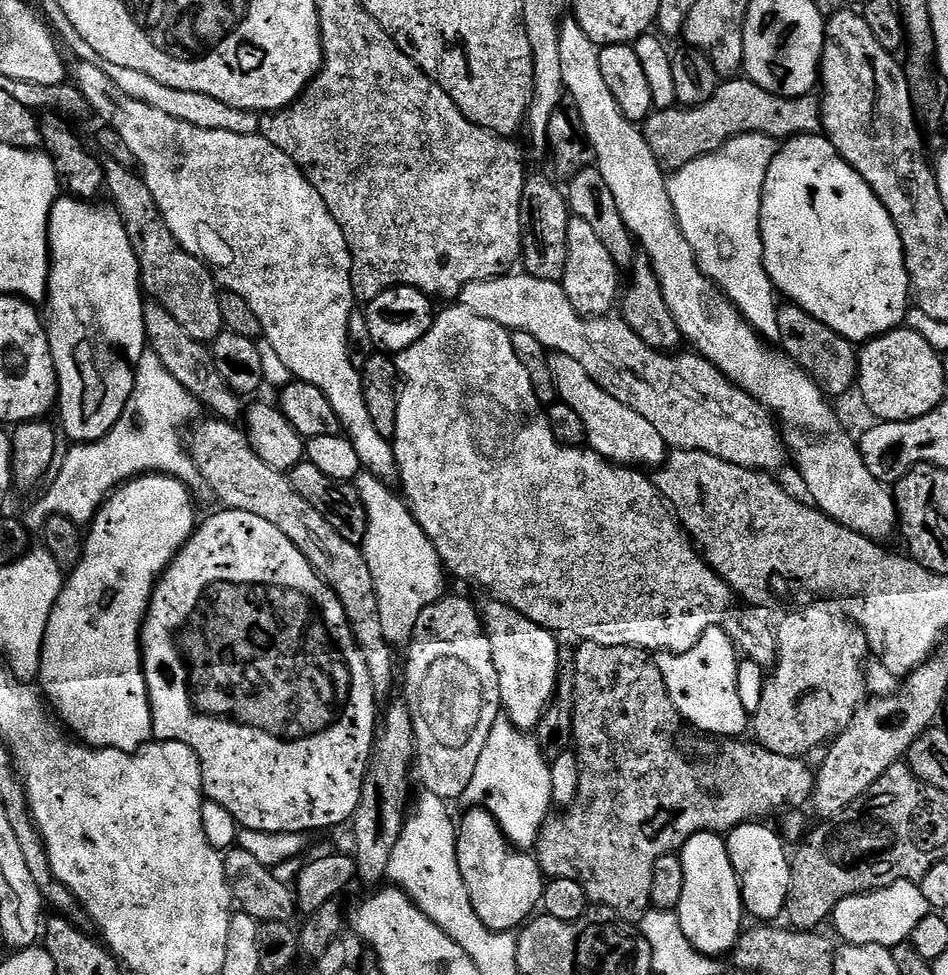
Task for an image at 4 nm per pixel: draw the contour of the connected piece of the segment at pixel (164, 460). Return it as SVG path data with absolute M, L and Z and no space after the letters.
M144 351L136 367L134 390L130 402L126 402L126 410L122 410L122 418L118 418L112 429L98 441L100 464L94 465L92 472L71 472L68 468L60 473L57 471L52 489L32 508L33 522L40 526L49 516L69 516L75 524L91 525L105 500L121 484L145 474L172 476L193 490L203 489L206 483L186 447L185 436L189 425L201 415L200 408L201 401L186 390L170 370L166 370L158 354Z

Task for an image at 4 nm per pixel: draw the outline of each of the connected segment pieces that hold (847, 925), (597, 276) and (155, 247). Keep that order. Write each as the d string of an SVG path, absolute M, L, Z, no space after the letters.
M899 880L875 892L864 892L861 896L851 896L832 911L830 924L836 927L844 944L873 944L893 949L897 944L905 943L920 921L929 914L926 894L919 883L911 880Z
M572 216L568 227L566 228L566 256L562 259L564 266L564 277L562 283L566 298L570 298L570 306L581 316L595 318L598 316L609 315L613 310L612 303L617 303L618 288L616 292L616 260L617 257L602 246L601 239L594 234L593 228L589 223L584 222L582 218Z
M104 160L106 192L107 195L112 195L111 203L122 218L126 234L134 246L143 291L153 301L165 307L190 337L204 345L211 345L212 341L218 338L218 334L225 331L220 305L221 289L215 275L207 264L186 251L178 238L170 234L170 226L166 226L162 218L158 202L154 202L154 194L150 194L150 186L146 186L143 176L133 169L132 172L116 160Z

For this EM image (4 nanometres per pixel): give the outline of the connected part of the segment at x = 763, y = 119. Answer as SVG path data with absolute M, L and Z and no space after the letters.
M728 78L717 83L710 98L695 108L673 106L654 110L642 122L642 131L660 167L673 173L706 154L717 152L735 136L762 134L777 142L795 136L815 136L822 128L820 102L821 97L816 94L779 96L762 90L753 80Z

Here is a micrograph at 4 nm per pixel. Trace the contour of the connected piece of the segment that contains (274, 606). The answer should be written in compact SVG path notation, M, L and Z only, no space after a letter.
M233 508L219 511L214 513L213 516L206 517L205 520L203 517L197 523L195 532L186 541L183 550L172 559L172 565L165 570L159 582L156 583L156 587L152 589L152 600L148 603L148 613L144 615L144 629L140 631L140 647L144 658L144 677L146 678L148 697L152 707L152 735L157 741L177 740L182 742L186 746L190 746L190 750L194 750L194 754L198 754L205 797L211 803L213 800L218 807L225 808L240 823L238 825L241 829L307 834L307 832L316 832L319 828L336 828L339 824L347 825L351 821L352 815L355 814L358 802L362 798L362 786L364 785L364 779L368 777L368 765L372 759L372 749L376 743L378 712L376 716L376 684L372 681L373 669L366 666L366 658L362 654L362 650L356 645L356 633L352 632L350 628L350 622L346 618L346 610L342 606L342 602L338 600L338 594L334 594L332 587L317 574L312 563L302 554L302 550L298 550L298 546L294 546L294 542L290 542L290 538L286 538L286 534L282 534L282 530L278 530L278 526L266 522L266 518L258 518L258 514L246 514L242 510L234 510Z

